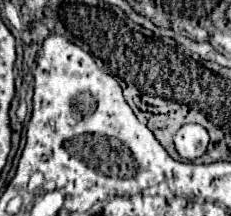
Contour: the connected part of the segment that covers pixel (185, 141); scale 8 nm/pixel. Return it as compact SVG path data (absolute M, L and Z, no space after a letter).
M186 124L186 126L182 126L178 130L176 138L174 138L176 150L178 150L178 154L184 160L196 160L196 158L200 158L206 152L208 142L210 142L208 130L204 126L198 126L198 124Z

